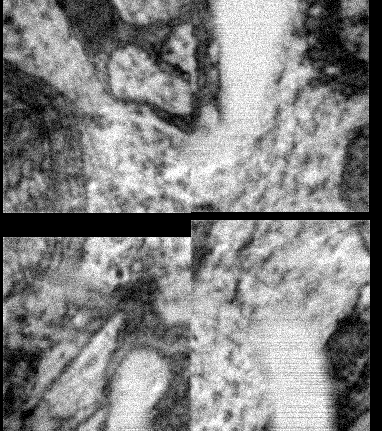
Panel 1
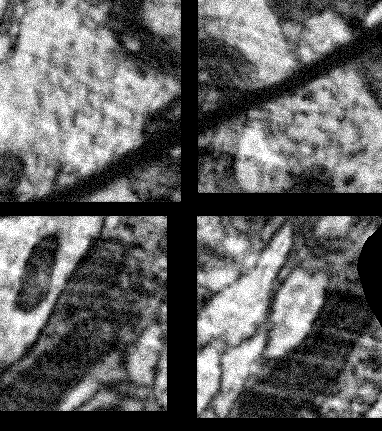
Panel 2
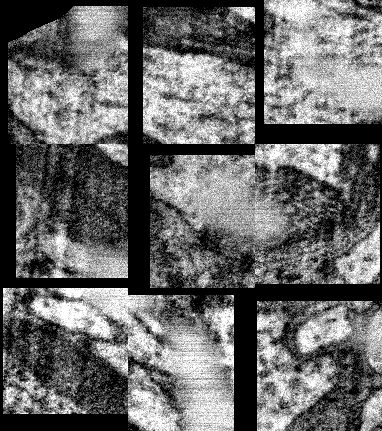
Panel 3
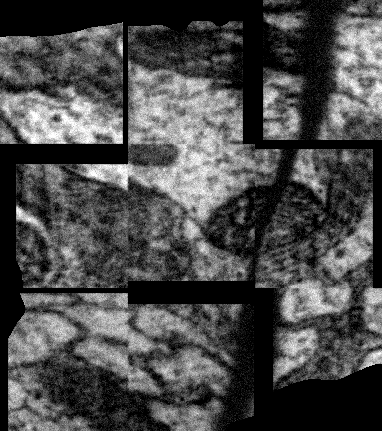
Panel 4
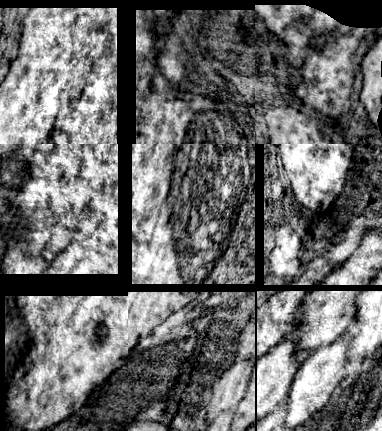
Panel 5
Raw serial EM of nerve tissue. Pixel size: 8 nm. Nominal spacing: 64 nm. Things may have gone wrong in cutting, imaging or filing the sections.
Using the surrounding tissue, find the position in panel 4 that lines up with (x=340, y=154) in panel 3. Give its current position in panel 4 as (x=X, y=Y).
(x=308, y=154)

